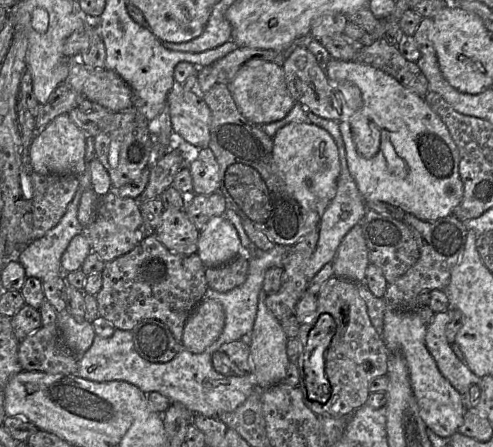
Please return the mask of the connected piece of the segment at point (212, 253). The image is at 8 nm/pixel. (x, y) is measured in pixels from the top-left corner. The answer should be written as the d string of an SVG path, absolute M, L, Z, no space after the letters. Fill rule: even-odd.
M222 215L212 217L200 231L197 253L207 267L218 267L244 253L236 228Z

